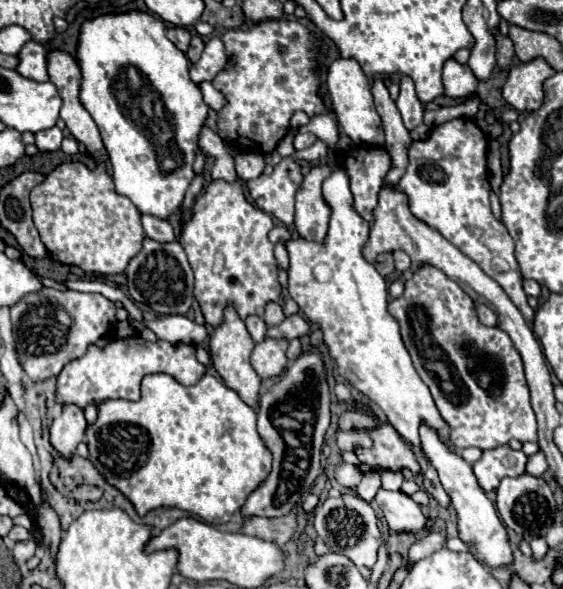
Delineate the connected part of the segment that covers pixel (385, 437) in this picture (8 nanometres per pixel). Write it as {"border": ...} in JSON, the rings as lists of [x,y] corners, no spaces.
{"border":[[[378,419],[378,429],[368,431],[374,445],[372,449],[358,449],[356,455],[362,461],[360,469],[362,471],[372,471],[376,467],[384,467],[390,471],[400,471],[400,469],[410,469],[412,473],[420,471],[420,465],[408,447],[408,443],[396,433],[392,425],[386,421]]]}

